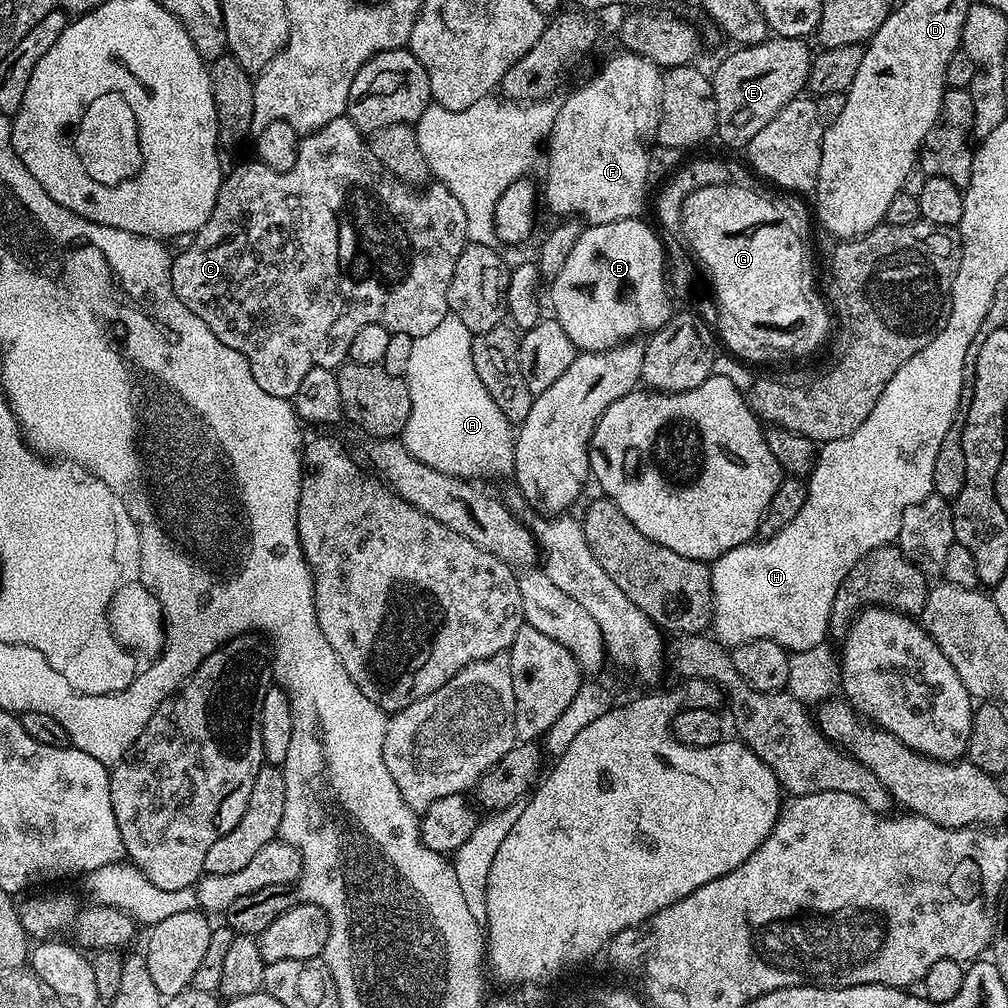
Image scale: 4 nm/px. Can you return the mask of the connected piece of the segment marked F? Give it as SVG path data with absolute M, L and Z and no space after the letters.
M625 51L623 55L624 56L616 56L613 58L613 60L606 61L604 64L604 69L602 69L601 72L593 78L593 80L586 81L585 84L577 90L577 92L570 93L569 96L566 98L563 97L560 109L558 110L558 118L554 122L554 130L552 131L551 136L549 136L546 141L546 164L548 160L548 177L546 177L544 180L545 190L542 190L543 195L545 192L548 198L549 206L557 212L557 217L579 218L581 221L587 222L589 225L605 224L606 222L618 222L619 220L637 219L637 217L641 215L640 211L642 211L644 208L644 199L646 199L648 196L648 147L653 147L654 141L656 139L656 131L660 129L660 115L662 115L662 82L664 81L664 77L662 75L662 69L660 69L654 62L650 62L649 60L647 60L646 58L642 58L641 56L636 56L630 51Z

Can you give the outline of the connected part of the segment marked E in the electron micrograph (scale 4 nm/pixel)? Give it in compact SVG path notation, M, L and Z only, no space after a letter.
M773 35L760 44L750 44L737 47L716 68L716 73L711 73L712 89L714 90L714 102L716 103L716 136L724 144L732 148L743 149L774 118L779 112L797 99L805 91L812 65L813 49L807 48L804 40L795 40L785 36Z

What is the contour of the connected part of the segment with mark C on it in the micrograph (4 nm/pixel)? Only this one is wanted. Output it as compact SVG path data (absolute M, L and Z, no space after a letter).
M347 114L334 118L334 122L326 122L326 126L319 128L317 132L309 132L301 139L300 149L298 150L298 162L294 162L294 166L290 166L290 170L285 172L275 172L270 170L259 160L249 159L249 164L240 164L232 173L225 175L220 182L218 190L218 198L214 210L210 214L210 218L206 218L204 225L198 229L191 237L189 246L185 252L176 252L172 261L172 285L176 291L176 297L185 304L194 314L198 314L198 318L202 318L202 322L206 322L208 329L214 334L214 338L218 338L218 342L226 342L226 346L230 346L230 350L238 350L238 354L242 354L250 362L250 370L254 374L254 382L258 382L258 386L262 386L262 390L266 390L266 394L274 394L274 398L282 398L283 400L292 400L295 397L298 386L302 386L302 378L306 378L306 374L310 374L312 368L331 368L333 370L340 367L341 364L348 360L348 351L350 350L350 342L354 342L354 334L358 334L358 330L362 330L362 326L367 324L377 324L378 326L386 326L386 330L393 334L408 336L407 338L415 338L422 334L430 334L430 330L434 330L434 326L438 326L438 322L442 322L442 318L446 318L450 313L448 311L448 291L450 290L450 278L454 278L454 262L458 262L458 254L462 254L464 245L469 243L466 234L466 214L462 210L462 206L458 202L458 198L454 198L454 194L450 194L450 190L445 184L432 182L423 189L424 192L419 196L419 191L413 190L409 185L396 180L388 173L386 166L382 166L382 162L378 162L378 158L374 158L374 154L370 150L368 140L365 133L358 130L358 126L354 126L354 122Z

